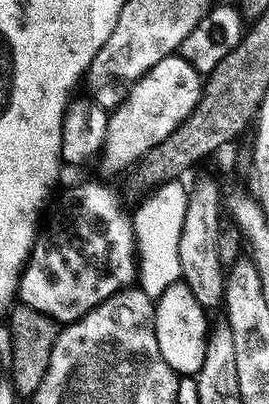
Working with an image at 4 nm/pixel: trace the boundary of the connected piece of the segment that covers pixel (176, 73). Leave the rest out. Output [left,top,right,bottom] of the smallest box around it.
[104,54,203,168]

